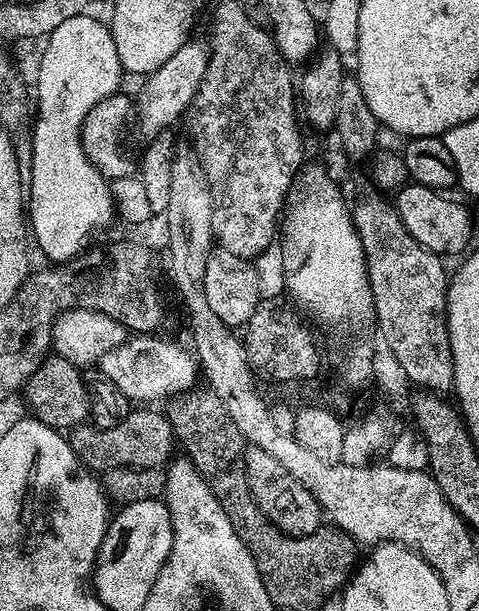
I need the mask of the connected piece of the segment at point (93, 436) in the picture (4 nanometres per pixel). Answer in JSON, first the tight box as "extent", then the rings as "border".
{"extent":[67,407,175,471],"border":[[[137,407],[126,412],[116,425],[102,429],[100,425],[78,425],[68,434],[67,440],[77,452],[77,458],[91,471],[108,471],[115,468],[155,468],[166,464],[174,456],[175,434],[173,425],[164,412],[156,413],[153,407]]]}

